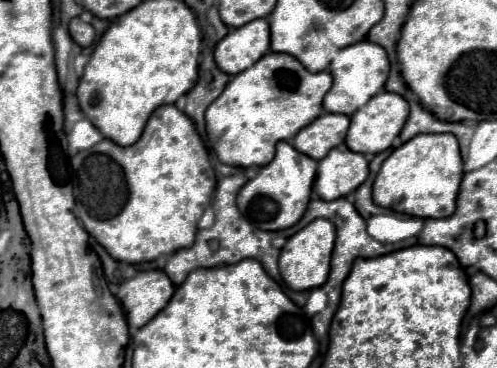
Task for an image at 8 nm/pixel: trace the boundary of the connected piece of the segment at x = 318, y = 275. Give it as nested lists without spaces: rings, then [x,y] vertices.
[[[315,219],[307,227],[297,231],[293,237],[289,237],[279,255],[279,271],[285,285],[293,291],[321,287],[329,275],[333,245],[335,245],[335,227],[327,219]]]

